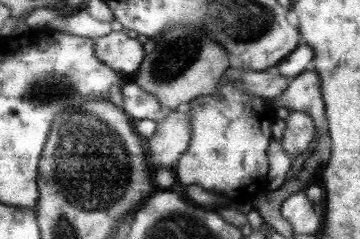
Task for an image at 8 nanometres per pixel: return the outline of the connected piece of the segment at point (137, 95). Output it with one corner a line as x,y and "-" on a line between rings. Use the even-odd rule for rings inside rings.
125,82
121,86
123,110
134,121
157,120
162,108
152,94
146,93
137,83

